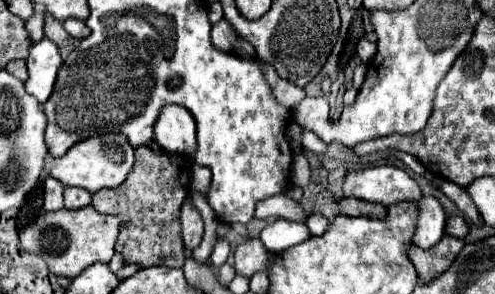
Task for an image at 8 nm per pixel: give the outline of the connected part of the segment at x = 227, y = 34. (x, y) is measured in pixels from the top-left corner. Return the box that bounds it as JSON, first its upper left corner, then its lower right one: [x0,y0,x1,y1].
[211,19,237,51]

